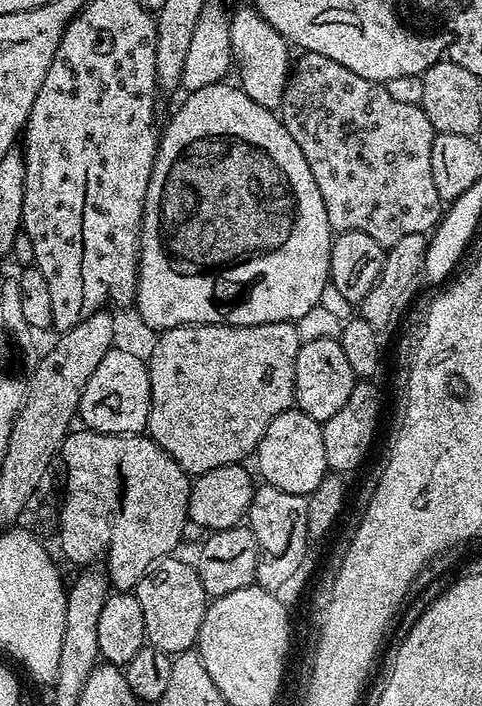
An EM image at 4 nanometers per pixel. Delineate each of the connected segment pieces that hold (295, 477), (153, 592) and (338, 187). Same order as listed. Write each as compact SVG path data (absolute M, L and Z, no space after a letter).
M289 410L278 414L278 418L274 418L270 426L266 426L266 434L262 434L254 453L257 468L255 471L258 476L260 471L261 481L278 490L286 490L286 494L298 494L305 498L314 490L318 490L318 482L322 482L322 478L330 472L326 462L326 446L322 443L323 433L321 421L310 418L302 411Z
M173 554L154 561L134 589L138 606L142 606L142 618L146 622L147 643L169 654L179 654L197 647L202 618L206 618L210 603L208 591L202 586L202 578L195 567L178 557Z
M304 52L301 57L291 65L278 115L290 138L298 142L314 182L318 182L330 226L337 233L370 234L374 242L385 246L405 234L431 233L442 217L442 201L434 187L434 174L430 174L430 150L437 133L430 126L430 118L418 104L394 102L381 81L362 78L362 74L338 66L322 54Z

